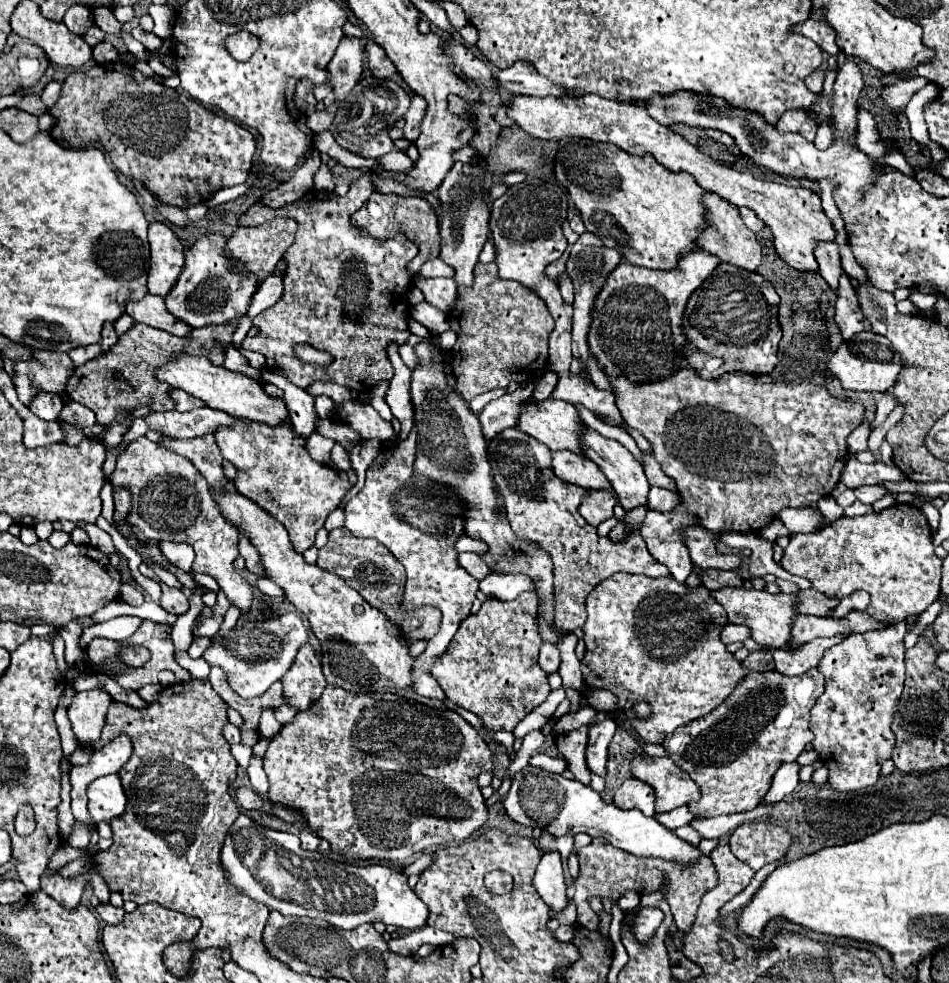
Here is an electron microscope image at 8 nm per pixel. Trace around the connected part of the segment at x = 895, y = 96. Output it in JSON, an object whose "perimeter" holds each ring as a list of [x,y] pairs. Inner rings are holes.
{"perimeter":[[[923,77],[919,79],[905,79],[905,81],[897,81],[891,87],[883,87],[881,97],[887,101],[887,107],[893,111],[903,111],[909,103],[909,99],[913,97],[913,93],[921,87],[925,87],[929,81],[923,81]]]}

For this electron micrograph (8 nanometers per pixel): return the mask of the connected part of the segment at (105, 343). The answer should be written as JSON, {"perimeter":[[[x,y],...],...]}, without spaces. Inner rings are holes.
{"perimeter":[[[111,323],[111,325],[103,327],[103,337],[101,337],[101,341],[99,341],[97,345],[93,345],[93,347],[99,347],[99,355],[105,355],[115,343],[117,343],[117,335],[115,335],[113,323]]]}

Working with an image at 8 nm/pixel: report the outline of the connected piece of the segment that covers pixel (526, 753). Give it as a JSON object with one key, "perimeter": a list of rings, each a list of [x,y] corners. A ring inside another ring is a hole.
{"perimeter":[[[533,731],[533,733],[529,733],[529,735],[523,739],[523,745],[521,745],[521,749],[517,751],[517,757],[515,757],[513,765],[507,769],[507,777],[509,777],[509,779],[513,777],[515,771],[521,771],[521,769],[529,763],[529,757],[537,753],[537,749],[543,745],[543,741],[545,741],[545,735],[543,735],[541,731]]]}

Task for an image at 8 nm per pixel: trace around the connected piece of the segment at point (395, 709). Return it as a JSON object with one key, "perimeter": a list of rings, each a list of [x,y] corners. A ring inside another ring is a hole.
{"perimeter":[[[325,687],[319,701],[315,701],[309,709],[299,711],[291,723],[283,725],[277,737],[271,739],[269,749],[263,757],[265,761],[265,773],[269,779],[269,791],[265,793],[267,801],[273,805],[281,805],[293,811],[303,813],[309,829],[317,833],[321,839],[329,841],[331,851],[337,855],[343,855],[349,861],[361,861],[361,859],[389,859],[395,863],[403,863],[411,855],[433,847],[433,845],[445,845],[453,841],[463,841],[471,837],[475,831],[479,831],[487,823],[487,805],[479,791],[477,777],[483,771],[493,769],[493,753],[485,739],[455,711],[439,711],[415,701],[407,701],[393,693],[367,693],[363,697],[351,697],[351,693],[343,693],[343,689]]]}

